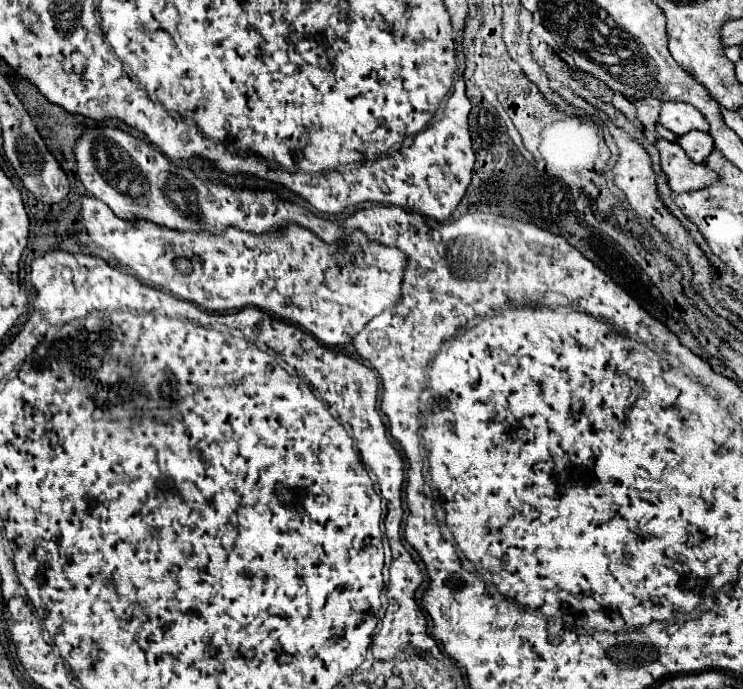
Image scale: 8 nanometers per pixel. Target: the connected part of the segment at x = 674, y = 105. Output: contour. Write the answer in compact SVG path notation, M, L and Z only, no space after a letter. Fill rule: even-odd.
M663 101L659 123L679 137L693 129L709 131L709 123L705 121L705 117L693 105L681 101Z

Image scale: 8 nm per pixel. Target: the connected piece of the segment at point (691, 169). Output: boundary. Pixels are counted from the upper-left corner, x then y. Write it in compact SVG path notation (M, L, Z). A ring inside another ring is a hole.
M657 139L655 147L661 155L661 169L667 177L667 185L673 193L695 191L715 181L715 173L707 171L707 167L693 163L685 151L671 141Z

